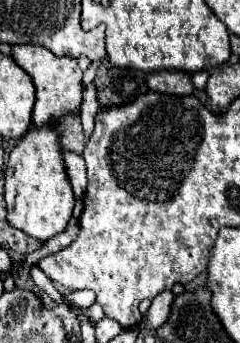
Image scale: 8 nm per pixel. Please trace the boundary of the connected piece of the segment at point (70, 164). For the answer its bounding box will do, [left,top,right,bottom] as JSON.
[64,152,88,200]

